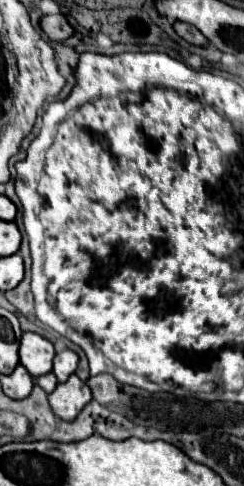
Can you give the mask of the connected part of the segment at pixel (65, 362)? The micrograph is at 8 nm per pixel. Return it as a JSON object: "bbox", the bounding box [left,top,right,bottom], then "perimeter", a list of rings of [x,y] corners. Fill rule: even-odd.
{"bbox":[52,349,78,383],"perimeter":[[[64,349],[64,351],[56,353],[52,371],[58,377],[58,381],[64,383],[76,371],[76,365],[78,365],[78,355],[74,351],[70,351],[70,349]]]}

